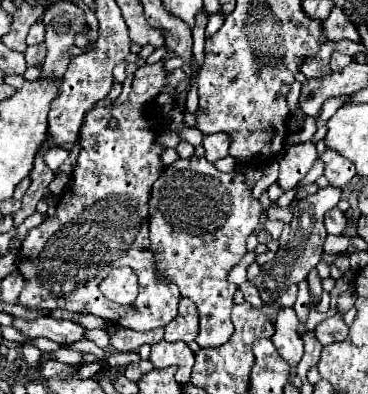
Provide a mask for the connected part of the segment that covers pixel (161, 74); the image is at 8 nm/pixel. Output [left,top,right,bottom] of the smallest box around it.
[18,61,180,331]

